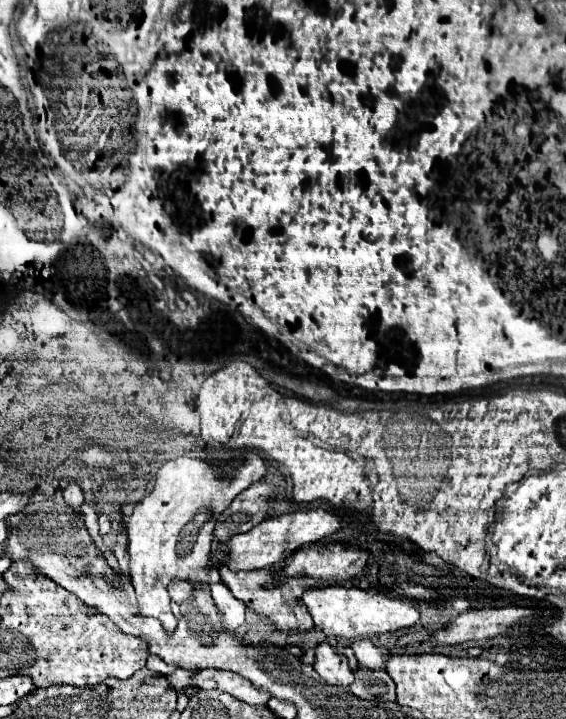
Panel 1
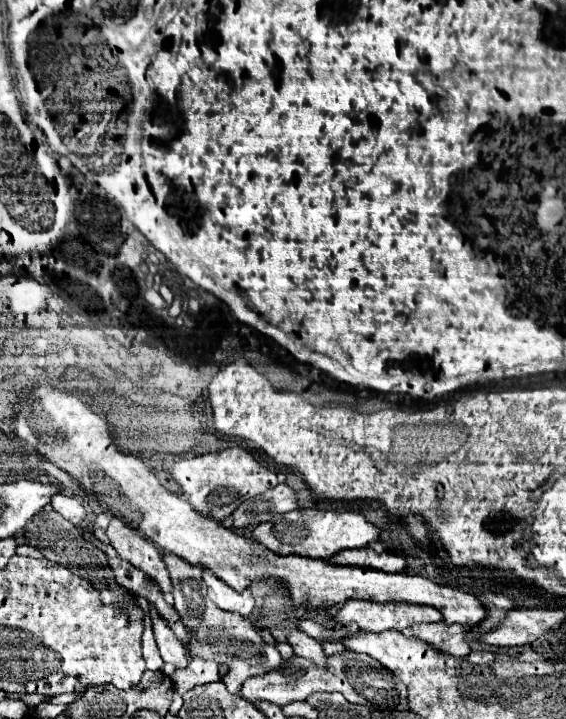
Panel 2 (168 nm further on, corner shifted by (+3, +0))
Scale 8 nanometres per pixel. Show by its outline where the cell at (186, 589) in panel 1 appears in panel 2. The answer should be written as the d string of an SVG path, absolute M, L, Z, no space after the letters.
M114 517L110 521L106 535L108 535L110 545L116 549L120 559L126 559L134 567L138 567L140 571L144 571L146 575L156 579L162 593L172 591L170 575L164 567L164 561L160 557L158 547L152 541L148 541L144 535L140 535L140 531L136 531L134 527L128 527L118 517Z

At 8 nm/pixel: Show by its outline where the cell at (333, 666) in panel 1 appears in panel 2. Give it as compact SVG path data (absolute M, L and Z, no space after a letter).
M292 629L292 631L288 631L286 639L288 639L288 643L292 645L292 649L294 649L294 653L296 653L298 657L310 659L310 661L314 661L314 663L318 663L318 665L324 665L324 663L326 663L326 659L324 659L326 653L322 651L320 641L312 639L312 637L306 635L304 631Z

